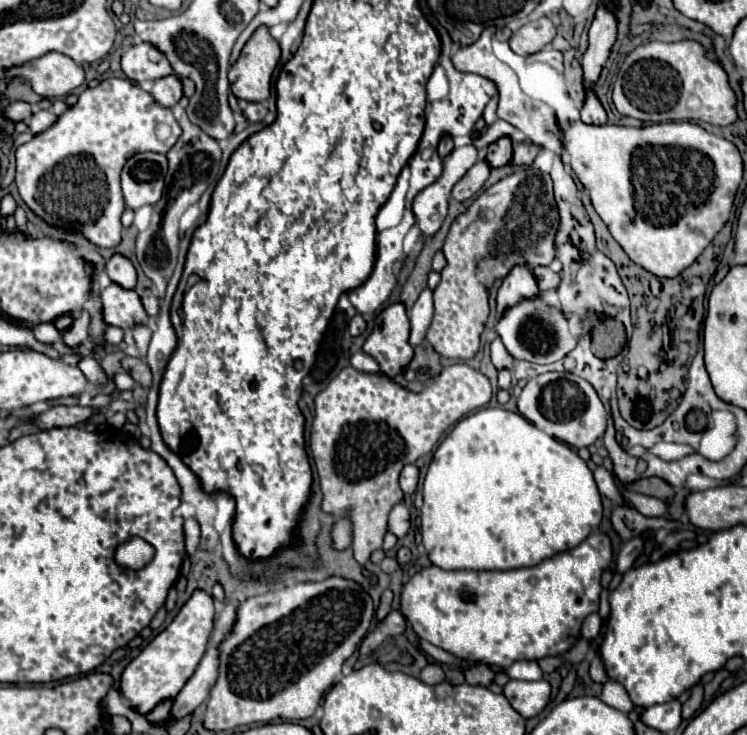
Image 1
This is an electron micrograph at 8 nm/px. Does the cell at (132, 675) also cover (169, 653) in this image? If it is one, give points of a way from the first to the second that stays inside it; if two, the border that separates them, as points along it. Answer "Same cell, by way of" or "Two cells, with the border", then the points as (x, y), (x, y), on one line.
Same cell, by way of (137, 662)

